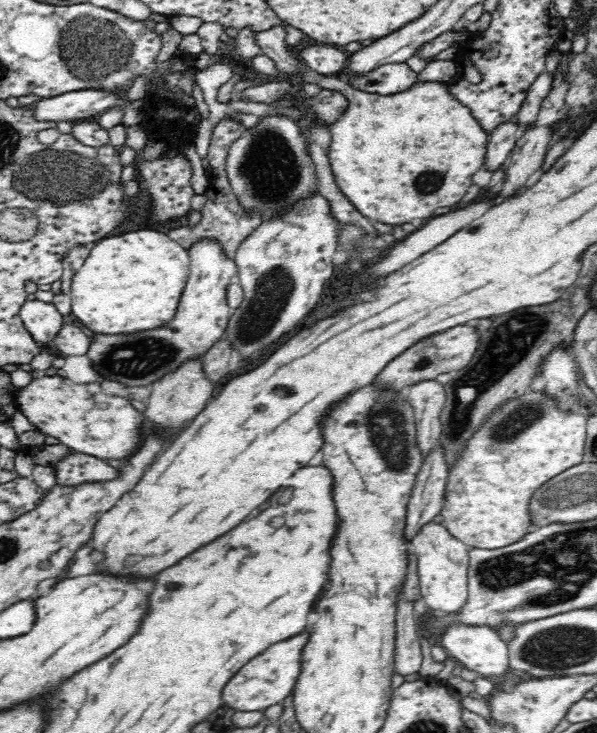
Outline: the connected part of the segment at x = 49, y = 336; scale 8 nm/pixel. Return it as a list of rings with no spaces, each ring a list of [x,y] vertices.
[[[40,300],[27,301],[19,313],[26,331],[38,345],[47,346],[56,339],[64,322],[54,304],[44,304]]]

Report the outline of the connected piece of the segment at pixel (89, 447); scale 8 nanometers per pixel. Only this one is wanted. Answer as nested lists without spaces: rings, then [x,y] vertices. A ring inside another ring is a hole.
[[[42,376],[33,378],[27,386],[12,387],[9,396],[19,410],[21,416],[26,417],[34,429],[45,437],[56,438],[60,444],[77,450],[82,454],[98,456],[98,458],[126,458],[130,456],[136,446],[140,444],[138,428],[144,416],[130,406],[124,398],[108,398],[100,392],[98,384],[74,384],[62,376]]]

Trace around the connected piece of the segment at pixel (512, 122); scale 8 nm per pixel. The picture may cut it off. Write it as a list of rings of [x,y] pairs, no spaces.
[[[515,116],[501,122],[492,130],[489,134],[486,158],[484,158],[484,163],[492,167],[492,171],[508,162],[511,150],[521,133],[522,128],[518,126]]]

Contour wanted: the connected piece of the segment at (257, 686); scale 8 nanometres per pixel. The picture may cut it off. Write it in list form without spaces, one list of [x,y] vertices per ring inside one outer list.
[[[306,630],[295,637],[274,643],[257,657],[252,658],[230,678],[224,687],[222,704],[227,704],[236,711],[248,712],[248,710],[263,711],[268,706],[282,703],[293,693],[298,676],[302,672],[302,652],[308,642],[310,642],[310,631]]]

